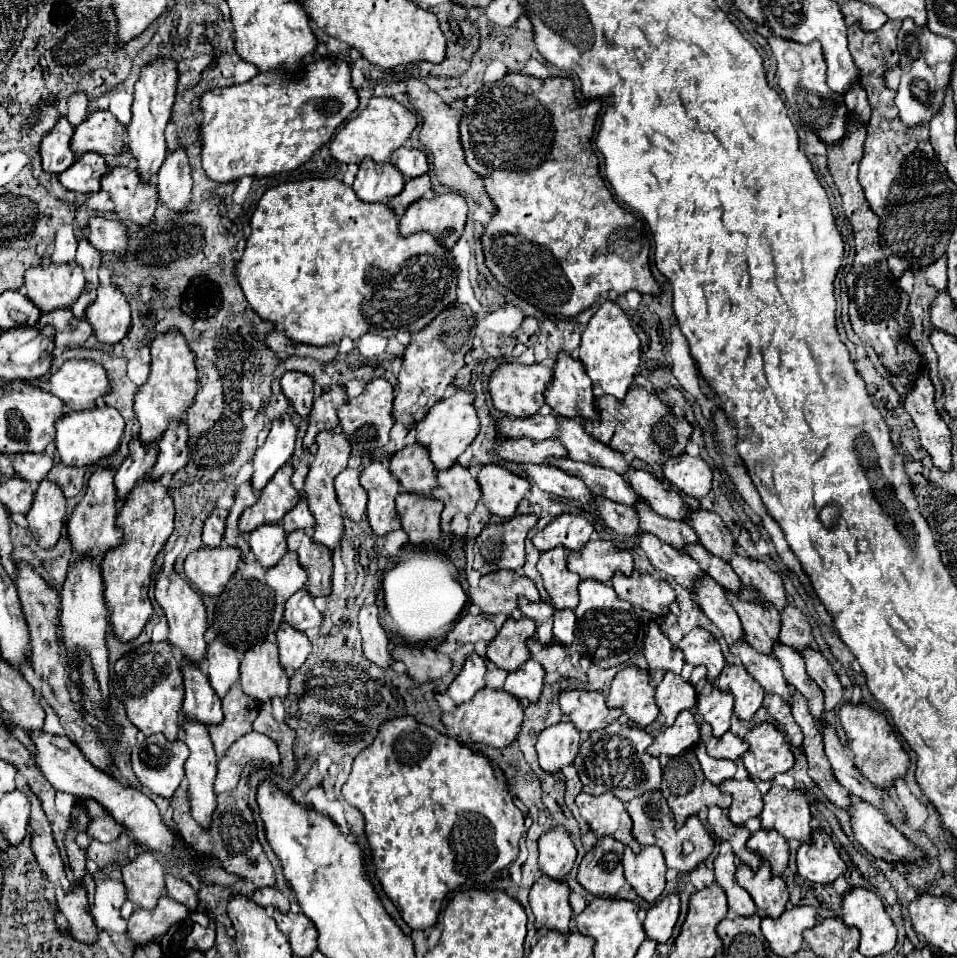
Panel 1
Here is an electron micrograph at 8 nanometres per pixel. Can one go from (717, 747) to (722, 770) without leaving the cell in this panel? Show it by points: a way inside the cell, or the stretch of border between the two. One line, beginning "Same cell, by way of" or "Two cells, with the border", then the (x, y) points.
Two cells, with the border (701, 741), (705, 744), (705, 747), (707, 748), (707, 753), (712, 758), (733, 760), (736, 763)

